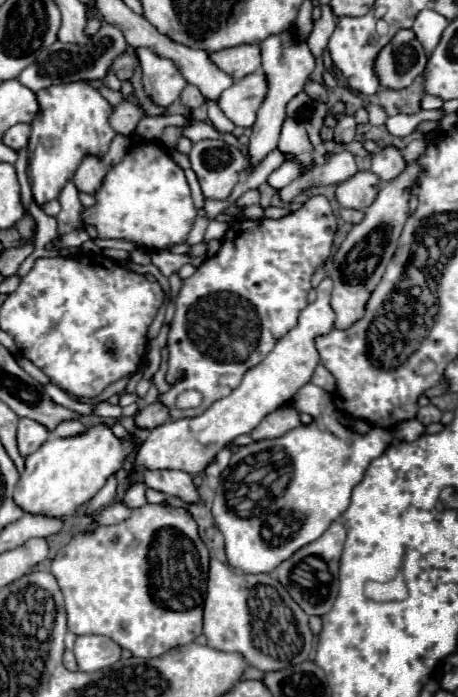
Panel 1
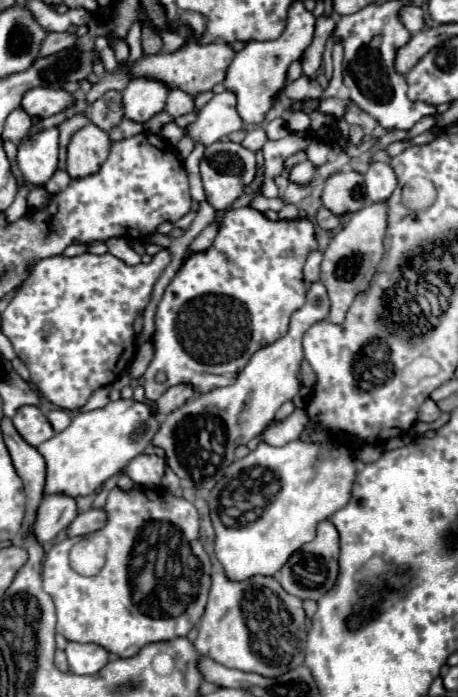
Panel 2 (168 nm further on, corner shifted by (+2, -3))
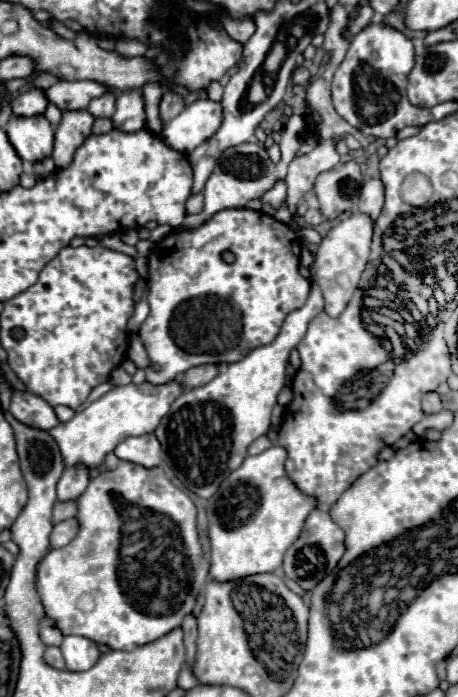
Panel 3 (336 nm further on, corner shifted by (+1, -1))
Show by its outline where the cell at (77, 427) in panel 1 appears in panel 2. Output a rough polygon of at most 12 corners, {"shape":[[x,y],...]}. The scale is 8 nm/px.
{"shape":[[64,410],[46,414],[54,432],[70,426],[70,416]]}

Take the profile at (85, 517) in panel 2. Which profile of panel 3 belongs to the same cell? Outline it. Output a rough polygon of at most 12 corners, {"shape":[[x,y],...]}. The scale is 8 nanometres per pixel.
{"shape":[[77,520],[53,526],[49,544],[63,548],[77,536]]}

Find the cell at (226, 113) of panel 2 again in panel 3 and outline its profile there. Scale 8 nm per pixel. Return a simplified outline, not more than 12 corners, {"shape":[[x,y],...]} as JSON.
{"shape":[[195,100],[161,140],[193,152],[221,126],[221,104]]}

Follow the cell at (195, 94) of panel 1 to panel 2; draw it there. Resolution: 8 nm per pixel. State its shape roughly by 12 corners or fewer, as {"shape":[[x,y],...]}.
{"shape":[[170,90],[166,112],[182,116],[194,110],[194,98],[182,90]]}

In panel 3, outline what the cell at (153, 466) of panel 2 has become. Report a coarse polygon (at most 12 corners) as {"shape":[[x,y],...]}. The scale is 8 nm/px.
{"shape":[[155,434],[125,438],[115,456],[147,468],[161,464]]}

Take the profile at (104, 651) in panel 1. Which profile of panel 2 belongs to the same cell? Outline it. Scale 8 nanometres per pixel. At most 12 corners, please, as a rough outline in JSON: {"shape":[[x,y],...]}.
{"shape":[[68,642],[74,674],[96,674],[110,662],[98,644]]}

